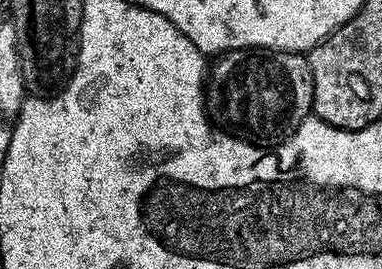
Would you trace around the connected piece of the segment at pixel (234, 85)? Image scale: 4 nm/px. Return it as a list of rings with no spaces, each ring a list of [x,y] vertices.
[[[246,48],[227,50],[212,63],[207,74],[205,87],[205,105],[207,113],[218,127],[228,133],[245,139],[246,142],[272,148],[278,142],[284,142],[297,131],[304,118],[310,117],[313,109],[313,77],[309,59],[296,50],[263,50]]]

